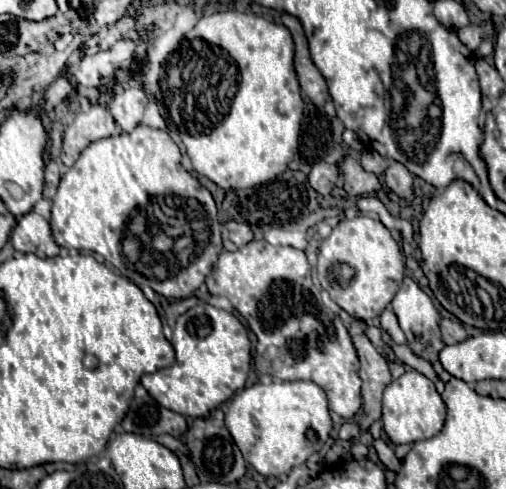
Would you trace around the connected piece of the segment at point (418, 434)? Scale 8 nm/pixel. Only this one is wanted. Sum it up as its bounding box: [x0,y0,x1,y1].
[383,370,447,444]

